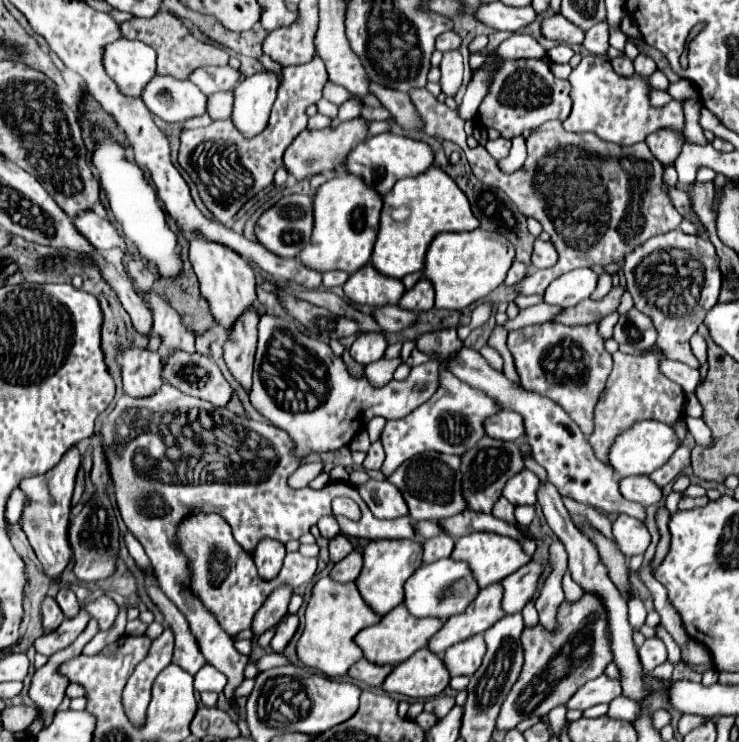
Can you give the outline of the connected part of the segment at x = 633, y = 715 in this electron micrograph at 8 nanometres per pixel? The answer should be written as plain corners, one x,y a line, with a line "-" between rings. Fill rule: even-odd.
620,695
616,697
612,703
610,703
610,709
608,709
608,715
612,719
626,719
628,723
634,723
640,715
640,707
636,701

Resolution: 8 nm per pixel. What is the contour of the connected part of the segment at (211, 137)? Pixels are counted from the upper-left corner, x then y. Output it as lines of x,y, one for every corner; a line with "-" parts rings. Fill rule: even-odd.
318,55
310,63
284,67
284,83
278,89
268,127
250,141
236,131
230,119
214,121
210,127
182,131
178,163
184,171
188,171
192,181
196,181
204,205
220,223
230,223
250,197
274,181
274,173
282,165
284,151
306,129
306,107
322,97
326,81
326,67

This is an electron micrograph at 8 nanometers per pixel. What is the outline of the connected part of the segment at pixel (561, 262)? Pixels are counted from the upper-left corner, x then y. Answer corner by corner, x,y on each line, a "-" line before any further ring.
548,121
540,125
538,131
526,139
526,145
528,145
528,159
524,167
512,175
504,175
482,145
478,145
476,149
468,149
468,147
464,149
474,175
484,185
500,187
504,193
508,193
510,199
526,217
538,219
544,231
550,233
550,239
558,251
558,263
554,267
532,271
526,279
518,283
520,293
524,295
544,293
548,283
552,283
552,279
558,279
560,275
578,267
592,267
592,265
606,267
614,263
624,263
624,255
628,255
628,251
642,247
654,235
662,235
680,227
682,215
674,209
672,199
668,195
670,187
662,179
664,165
654,155
650,155
646,143
616,147
614,143
604,143
602,139
596,139
596,135
592,133
568,133
564,131
560,121

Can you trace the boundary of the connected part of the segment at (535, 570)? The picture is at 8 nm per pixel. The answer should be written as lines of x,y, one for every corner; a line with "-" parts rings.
528,563
520,567
516,573
508,575
500,585
504,587
504,597
502,597
502,611
506,615
520,613
522,607
534,597
536,593
536,583
542,573
540,563

